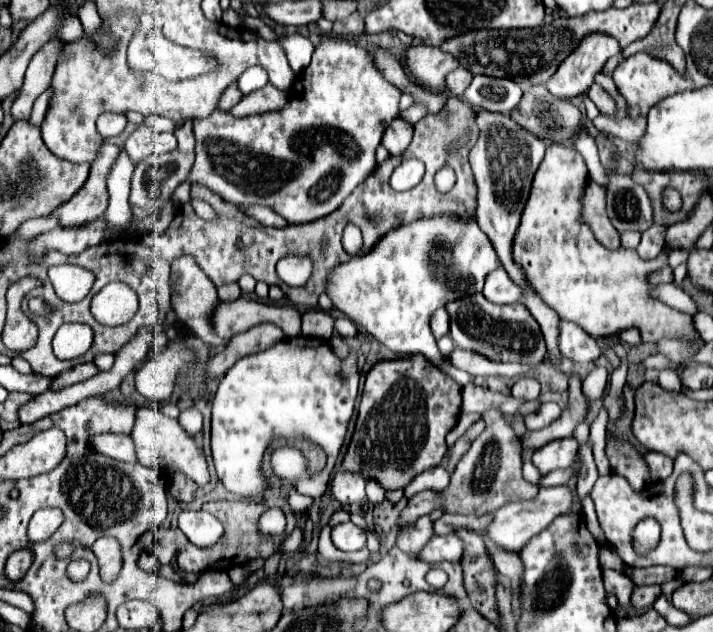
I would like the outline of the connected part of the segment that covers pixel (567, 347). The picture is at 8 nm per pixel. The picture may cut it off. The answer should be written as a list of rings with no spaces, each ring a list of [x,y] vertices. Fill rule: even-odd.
[[[560,322],[560,352],[572,362],[594,362],[602,348],[578,324]]]

